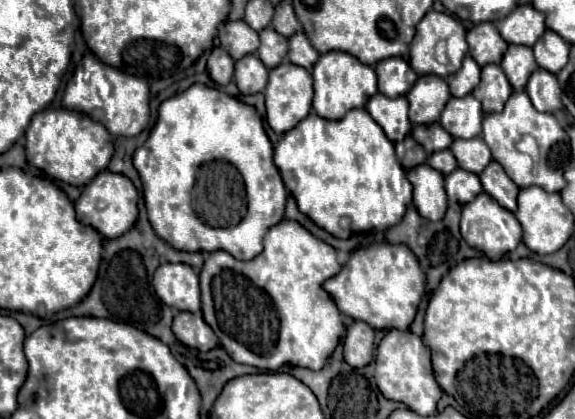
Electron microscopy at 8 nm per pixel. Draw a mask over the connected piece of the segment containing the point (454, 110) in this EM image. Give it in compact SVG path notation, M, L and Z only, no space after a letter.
M472 95L452 97L448 107L442 111L440 125L456 139L472 139L482 133L482 107Z

